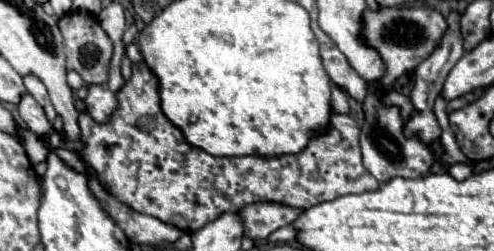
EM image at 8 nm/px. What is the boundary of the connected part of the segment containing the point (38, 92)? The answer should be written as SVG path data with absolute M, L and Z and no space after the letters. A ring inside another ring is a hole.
M27 76L27 78L23 78L23 82L25 82L27 92L29 92L29 94L31 94L31 96L33 96L41 106L43 106L43 110L45 110L45 114L47 114L47 120L53 124L55 118L57 118L57 114L55 114L51 102L49 102L47 90L45 90L45 86L41 84L41 80L35 78L35 76Z

